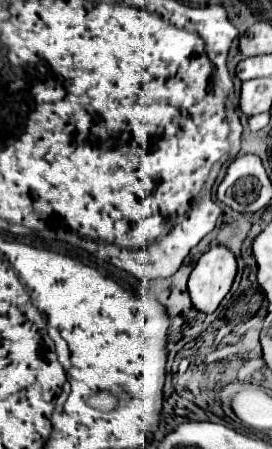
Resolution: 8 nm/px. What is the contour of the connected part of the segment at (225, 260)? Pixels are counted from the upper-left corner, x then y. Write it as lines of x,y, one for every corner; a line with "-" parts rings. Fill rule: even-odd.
210,247
192,269
188,279
188,291
196,309
212,313
218,303
226,297
236,275
234,255
222,247

